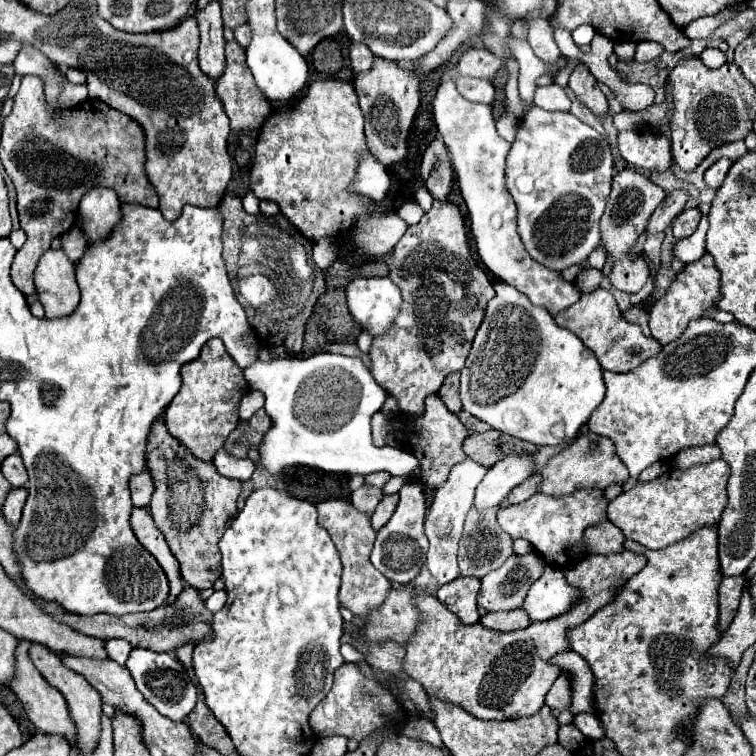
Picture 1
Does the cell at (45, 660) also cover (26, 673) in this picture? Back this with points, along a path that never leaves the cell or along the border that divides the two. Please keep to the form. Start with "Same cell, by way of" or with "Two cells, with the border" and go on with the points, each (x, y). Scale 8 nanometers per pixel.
Two cells, with the border (31, 643), (28, 650), (29, 659), (32, 660), (36, 670), (42, 674), (46, 682), (49, 682), (64, 695), (72, 720), (76, 723), (78, 735)

